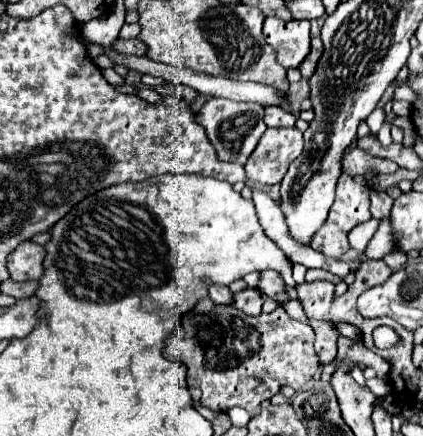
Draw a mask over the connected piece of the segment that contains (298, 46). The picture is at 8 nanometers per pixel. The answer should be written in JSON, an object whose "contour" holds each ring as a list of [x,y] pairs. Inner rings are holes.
{"contour":[[[265,18],[263,34],[269,46],[275,48],[277,60],[285,68],[299,68],[309,54],[309,20],[277,20]]]}

